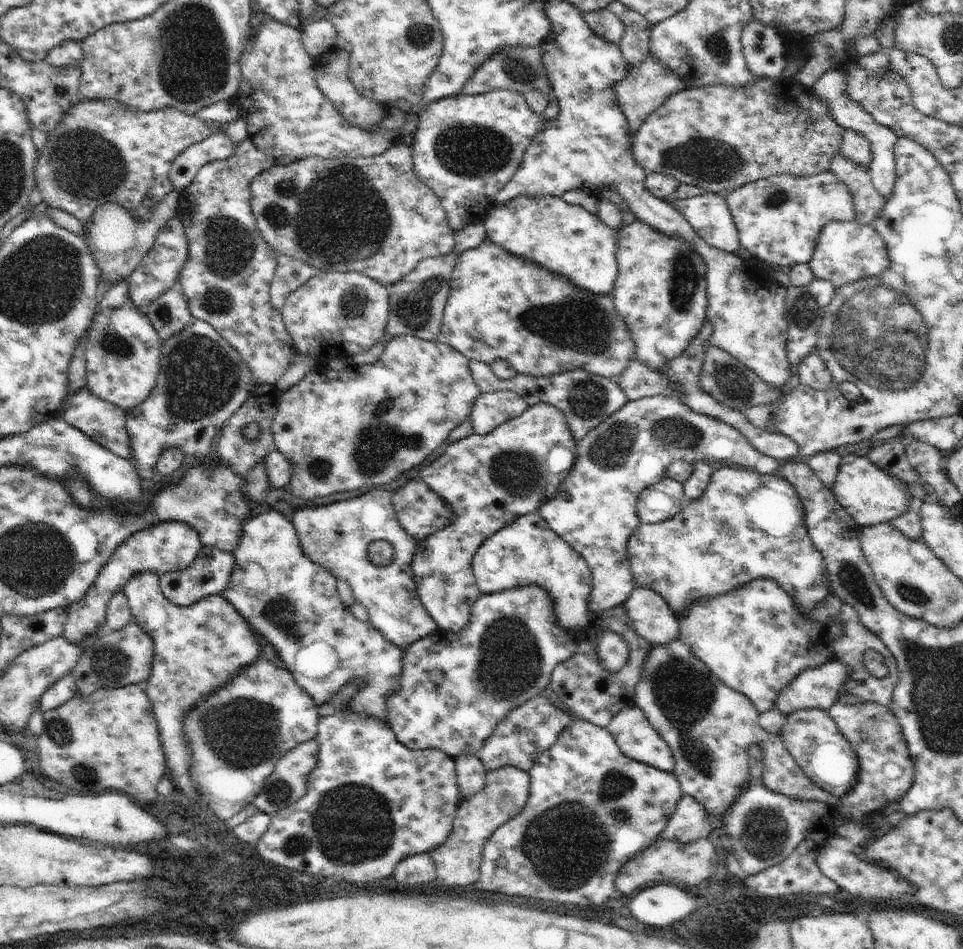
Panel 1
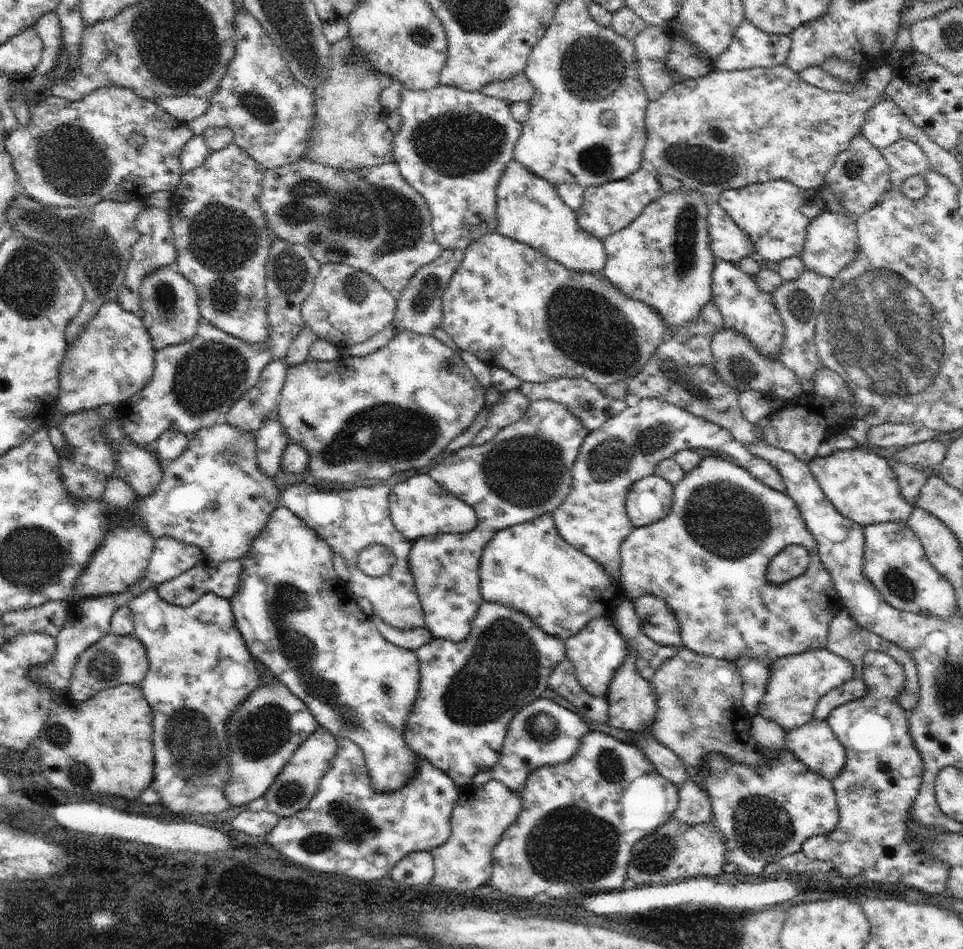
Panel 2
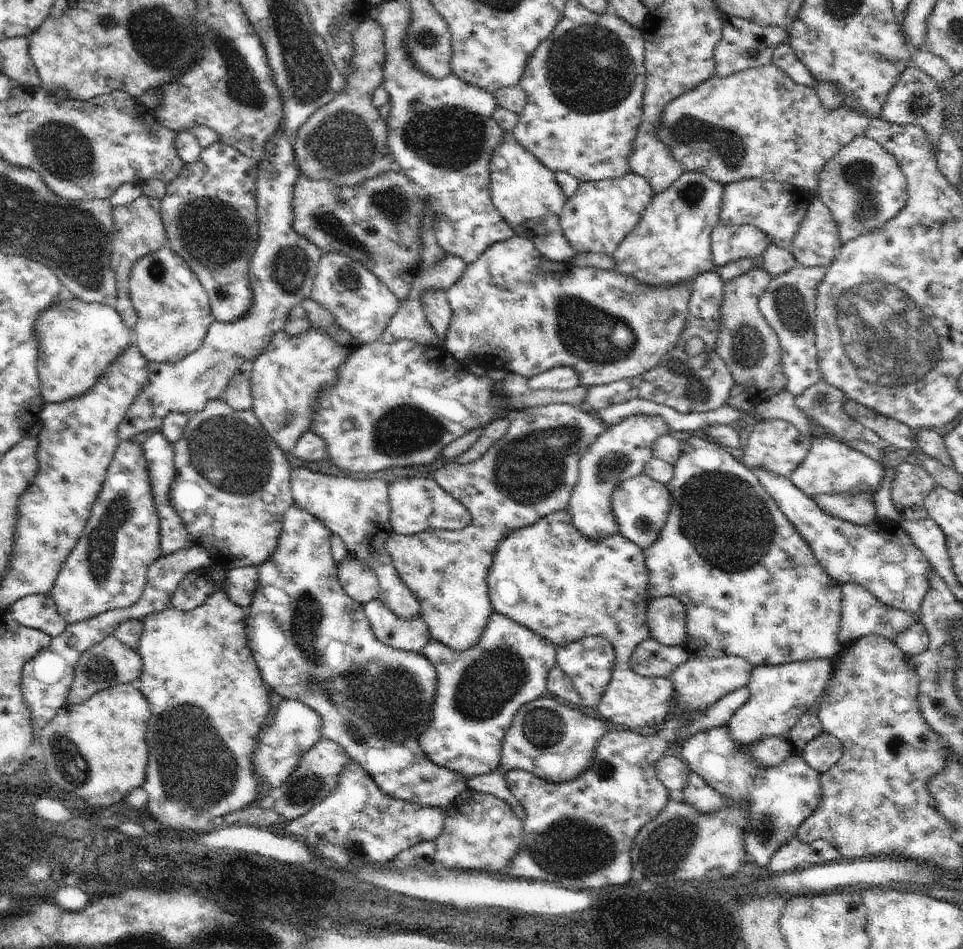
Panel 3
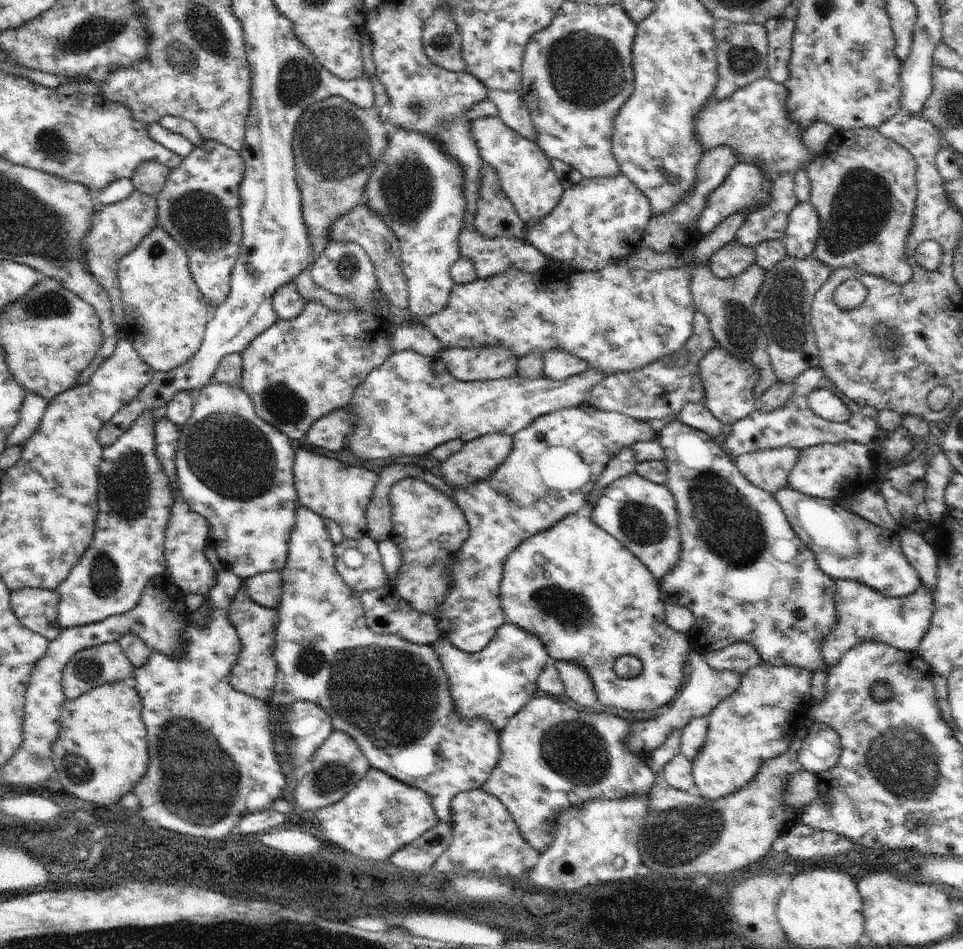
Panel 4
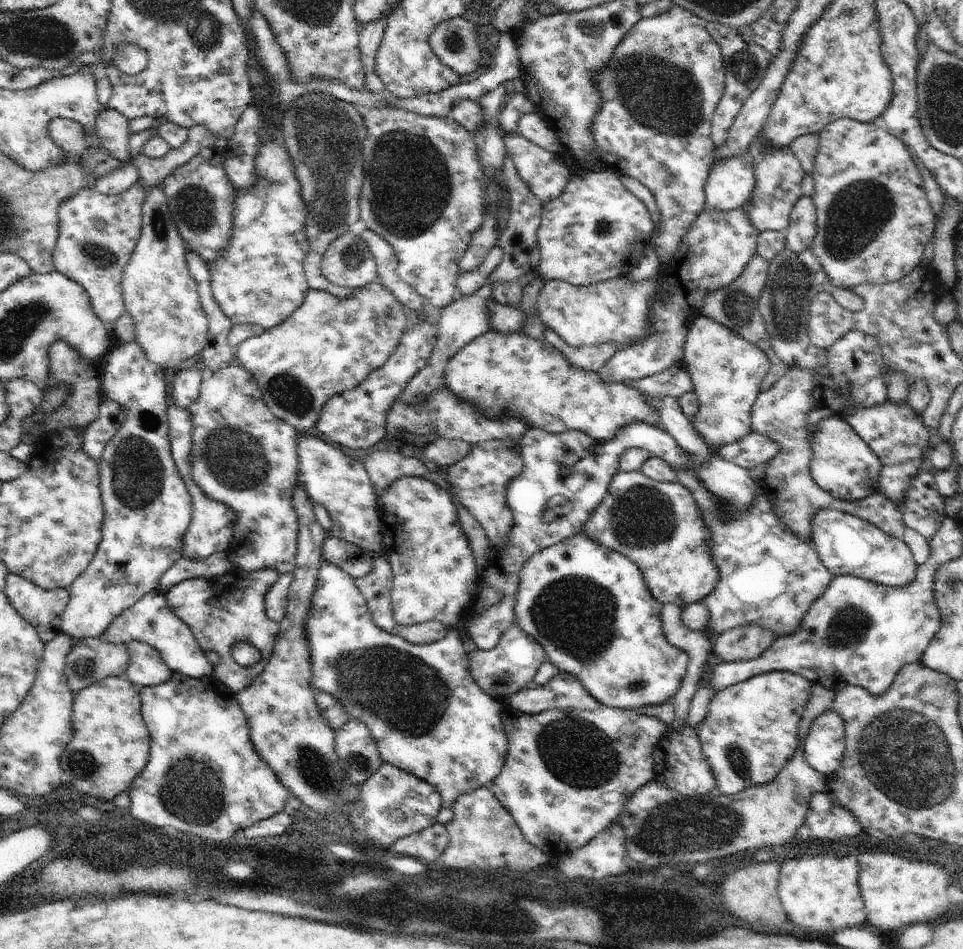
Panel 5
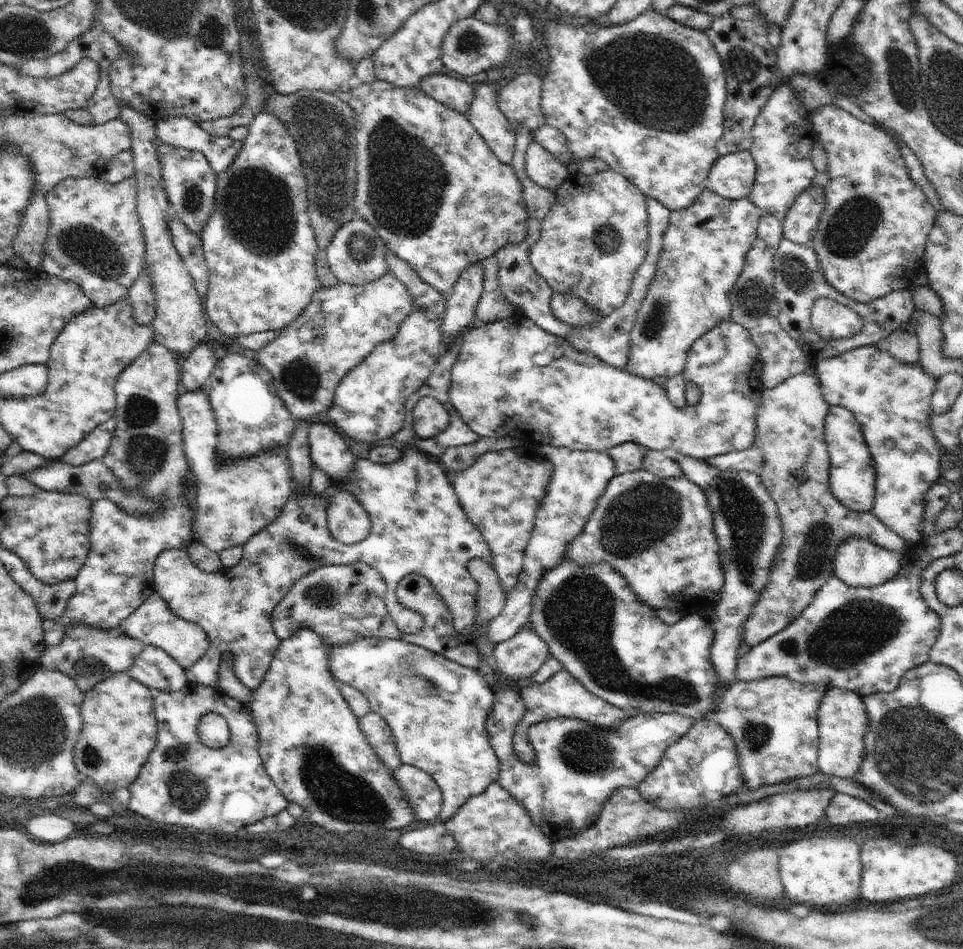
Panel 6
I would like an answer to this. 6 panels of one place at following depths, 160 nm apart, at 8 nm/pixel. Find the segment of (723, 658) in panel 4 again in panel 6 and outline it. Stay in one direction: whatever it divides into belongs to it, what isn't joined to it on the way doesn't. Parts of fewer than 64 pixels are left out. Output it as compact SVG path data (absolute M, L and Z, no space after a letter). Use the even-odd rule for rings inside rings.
M808 373L787 378L778 386L766 389L761 394L761 403L756 415L757 429L754 444L763 456L763 465L758 475L778 505L783 524L783 545L772 564L772 574L767 589L763 592L759 604L753 609L747 624L744 625L744 650L758 646L778 634L810 606L816 593L834 575L833 564L839 546L852 537L869 540L876 546L895 553L904 554L907 550L907 542L880 522L871 511L865 513L853 511L832 494L829 481L831 465L829 448L824 434L825 418L830 407L821 393L819 380Z

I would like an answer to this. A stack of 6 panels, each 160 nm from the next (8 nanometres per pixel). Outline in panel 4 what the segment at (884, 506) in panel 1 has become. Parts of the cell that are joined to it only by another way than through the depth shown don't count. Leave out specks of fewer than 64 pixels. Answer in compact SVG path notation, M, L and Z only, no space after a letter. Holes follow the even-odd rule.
M844 441L805 448L800 452L798 462L790 471L787 482L794 490L811 497L832 500L852 497L870 489L877 482L877 478L872 476L875 453L871 446L871 443Z

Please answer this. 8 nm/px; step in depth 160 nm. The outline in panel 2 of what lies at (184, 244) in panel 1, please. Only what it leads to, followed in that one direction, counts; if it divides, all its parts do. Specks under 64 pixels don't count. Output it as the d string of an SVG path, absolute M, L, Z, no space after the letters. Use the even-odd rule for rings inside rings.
M148 207L146 210L142 210L142 214L138 216L134 224L136 224L136 229L140 232L140 240L132 246L132 256L130 256L130 262L128 262L126 270L126 280L124 280L124 286L117 302L127 312L139 314L141 306L140 288L142 288L141 281L144 280L144 276L174 264L178 252L176 252L176 246L174 245L170 214L167 211L156 207Z

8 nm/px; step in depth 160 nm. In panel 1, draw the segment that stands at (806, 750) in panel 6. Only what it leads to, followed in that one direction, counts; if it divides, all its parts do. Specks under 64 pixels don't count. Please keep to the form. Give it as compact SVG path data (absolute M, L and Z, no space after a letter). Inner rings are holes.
M828 659L817 667L802 669L779 693L773 708L786 716L804 709L822 709L827 711L839 697L844 683L851 677L851 670L840 659ZM683 795L677 802L676 810L659 838L683 843L706 838L713 831L715 824L710 814L693 796Z

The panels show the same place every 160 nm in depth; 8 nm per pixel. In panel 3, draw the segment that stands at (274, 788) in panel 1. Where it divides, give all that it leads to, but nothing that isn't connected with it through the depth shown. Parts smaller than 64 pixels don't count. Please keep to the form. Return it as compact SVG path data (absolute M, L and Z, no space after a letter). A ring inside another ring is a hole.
M321 738L301 759L298 768L281 786L282 796L275 800L275 810L287 822L306 814L313 806L320 804L339 785L339 778L351 756L336 741Z

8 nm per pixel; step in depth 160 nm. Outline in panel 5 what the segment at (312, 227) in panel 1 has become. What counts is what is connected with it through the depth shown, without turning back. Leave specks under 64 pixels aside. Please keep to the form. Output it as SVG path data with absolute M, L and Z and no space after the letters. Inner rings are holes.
M368 228L362 231L360 238L371 248L372 256L376 260L377 272L374 282L388 288L394 294L394 298L402 302L409 311L422 312L427 305L427 300L418 296L412 290L412 286L403 282L398 276L396 272L398 260L392 246L382 236L378 236Z

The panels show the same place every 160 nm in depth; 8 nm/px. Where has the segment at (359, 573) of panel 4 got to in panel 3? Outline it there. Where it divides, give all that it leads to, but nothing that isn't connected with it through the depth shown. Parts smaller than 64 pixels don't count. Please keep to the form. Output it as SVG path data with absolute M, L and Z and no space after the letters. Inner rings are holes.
M350 552L343 563L337 565L337 576L342 588L360 604L379 598L377 572Z

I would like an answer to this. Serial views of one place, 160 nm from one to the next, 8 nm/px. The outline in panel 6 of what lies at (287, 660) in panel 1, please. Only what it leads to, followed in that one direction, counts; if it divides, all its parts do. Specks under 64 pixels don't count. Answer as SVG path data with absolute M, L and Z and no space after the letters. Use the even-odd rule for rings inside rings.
M360 638L338 646L327 646L328 668L339 685L346 684L364 694L371 712L376 712L388 724L396 738L396 750L403 765L411 765L426 772L442 792L444 803L438 823L450 821L462 804L482 794L498 780L500 762L490 746L486 720L492 712L493 690L474 668L461 666L440 654L423 647L395 639Z

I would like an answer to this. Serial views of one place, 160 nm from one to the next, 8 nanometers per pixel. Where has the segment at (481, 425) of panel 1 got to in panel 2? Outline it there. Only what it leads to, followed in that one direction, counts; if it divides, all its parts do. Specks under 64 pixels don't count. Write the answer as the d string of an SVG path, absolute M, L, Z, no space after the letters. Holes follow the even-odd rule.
M520 388L505 393L502 400L490 408L486 426L478 432L471 445L480 446L491 440L502 428L518 421L530 404L530 400L524 396Z

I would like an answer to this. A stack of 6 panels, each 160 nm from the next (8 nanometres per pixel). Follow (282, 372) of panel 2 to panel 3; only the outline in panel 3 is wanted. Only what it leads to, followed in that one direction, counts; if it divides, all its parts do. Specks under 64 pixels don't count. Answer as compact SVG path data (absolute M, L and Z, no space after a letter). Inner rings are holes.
M253 360L243 362L231 376L227 387L222 391L224 399L234 410L248 410L253 407L249 376L252 372Z

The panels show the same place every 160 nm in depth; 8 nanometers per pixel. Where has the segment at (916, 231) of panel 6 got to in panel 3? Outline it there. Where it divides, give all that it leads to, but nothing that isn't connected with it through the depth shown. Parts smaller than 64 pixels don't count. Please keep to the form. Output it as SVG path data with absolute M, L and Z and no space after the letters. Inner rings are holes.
M862 134L828 159L820 171L815 196L830 209L844 246L860 235L882 229L906 206L907 180L897 158L884 145Z

